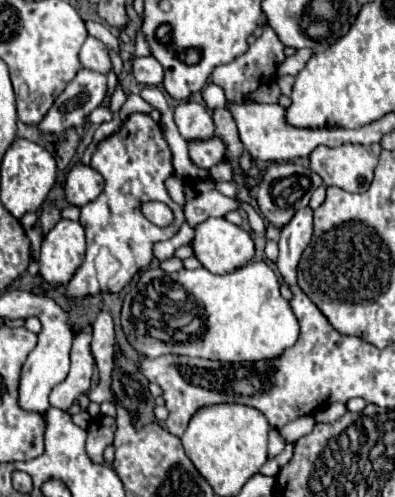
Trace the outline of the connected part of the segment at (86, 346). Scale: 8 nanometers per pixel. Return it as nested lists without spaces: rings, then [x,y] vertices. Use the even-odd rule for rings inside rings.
[[[85,324],[81,330],[75,332],[73,348],[71,348],[71,370],[69,376],[57,384],[49,396],[51,406],[59,410],[67,410],[79,394],[85,394],[91,386],[91,376],[95,368],[95,358],[91,354],[91,340],[93,340],[93,326]]]

